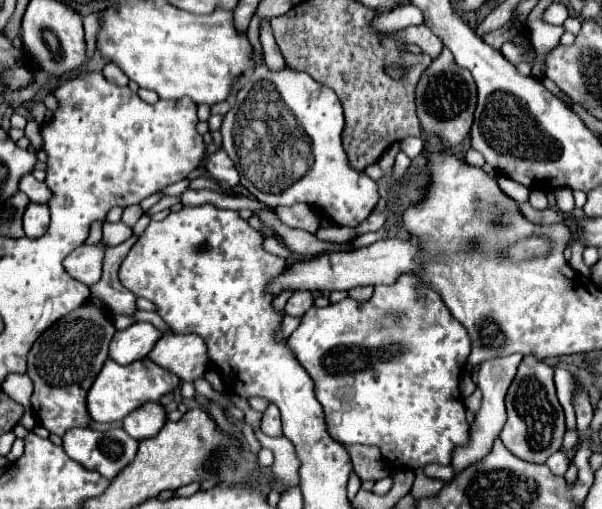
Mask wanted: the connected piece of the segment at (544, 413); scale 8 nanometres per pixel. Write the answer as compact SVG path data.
M525 355L507 391L505 405L507 405L507 421L499 437L513 455L531 463L545 463L549 455L561 449L563 433L567 427L563 407L559 405L555 395L551 365L547 365L541 359L533 359L533 355Z

